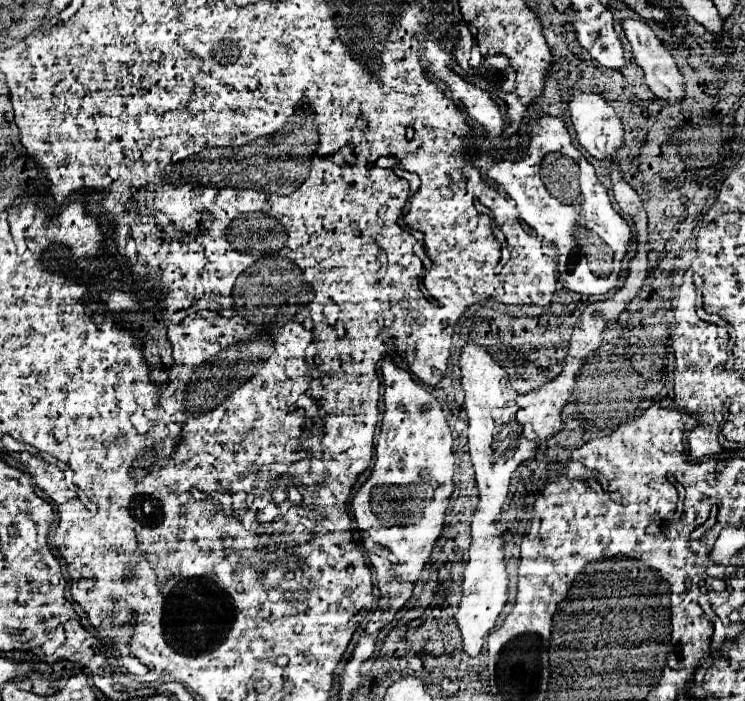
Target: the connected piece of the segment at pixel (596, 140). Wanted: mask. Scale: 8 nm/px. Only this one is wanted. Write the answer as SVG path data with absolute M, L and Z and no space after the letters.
M573 89L571 95L573 95L573 99L569 103L569 111L571 111L571 121L573 121L573 127L575 127L579 145L595 159L607 159L607 161L617 159L617 153L623 149L623 143L625 143L625 139L623 139L625 129L623 129L619 115L599 95L581 93L579 89Z

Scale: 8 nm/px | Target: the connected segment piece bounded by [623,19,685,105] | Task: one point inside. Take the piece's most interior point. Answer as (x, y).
(663, 77)

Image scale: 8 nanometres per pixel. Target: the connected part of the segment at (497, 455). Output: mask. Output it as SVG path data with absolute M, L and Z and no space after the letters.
M643 245L639 247L639 253L635 255L635 259L631 261L631 269L629 269L629 275L625 279L625 285L615 291L613 297L605 299L605 301L597 301L597 303L591 303L585 307L585 311L581 313L579 317L579 323L573 331L573 337L571 337L571 345L569 345L569 355L565 359L565 367L563 367L563 373L553 379L551 383L545 383L541 389L537 391L531 391L527 395L517 395L511 385L507 383L507 375L505 371L491 359L491 355L475 345L475 343L467 343L463 347L463 353L461 353L461 373L463 373L463 379L461 379L461 385L465 389L465 409L467 409L467 417L469 417L469 453L471 453L471 461L473 461L473 467L475 467L475 479L477 479L477 489L479 489L479 505L477 505L477 511L473 515L473 521L471 521L471 547L469 547L469 561L465 563L465 579L463 579L463 585L461 585L461 601L459 601L459 611L455 613L455 623L461 631L461 637L463 637L463 651L471 657L477 657L483 649L483 643L485 643L485 637L489 635L489 631L495 627L497 623L497 617L501 615L505 603L507 603L507 583L509 583L509 577L507 577L507 571L505 571L505 555L503 555L503 531L493 527L495 523L501 521L501 511L503 511L503 505L505 505L505 499L507 499L507 493L509 493L509 481L511 481L511 475L515 473L515 469L531 459L535 455L535 451L539 449L541 441L557 435L561 429L563 429L563 423L561 423L561 409L569 403L569 397L575 389L575 377L577 373L581 371L581 367L587 363L587 359L595 353L595 349L603 343L601 339L601 333L607 325L607 321L619 317L619 313L627 307L627 303L637 295L637 291L641 289L643 281L645 281L645 275L647 275L647 253L643 251Z

